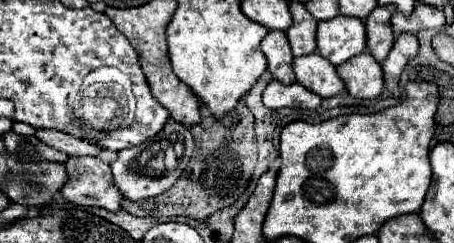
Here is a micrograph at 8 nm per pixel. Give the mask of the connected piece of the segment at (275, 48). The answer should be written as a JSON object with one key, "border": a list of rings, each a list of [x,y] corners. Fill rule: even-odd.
{"border":[[[270,31],[260,43],[260,49],[266,55],[268,71],[274,75],[274,79],[282,81],[284,85],[290,85],[296,81],[296,75],[292,71],[294,55],[290,53],[290,45],[286,41],[284,31]]]}

